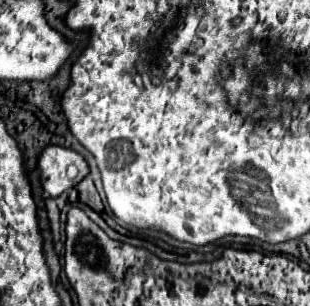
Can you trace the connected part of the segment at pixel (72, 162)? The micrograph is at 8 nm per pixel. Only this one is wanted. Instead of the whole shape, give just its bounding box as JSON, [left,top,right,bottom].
[39,146,89,196]

